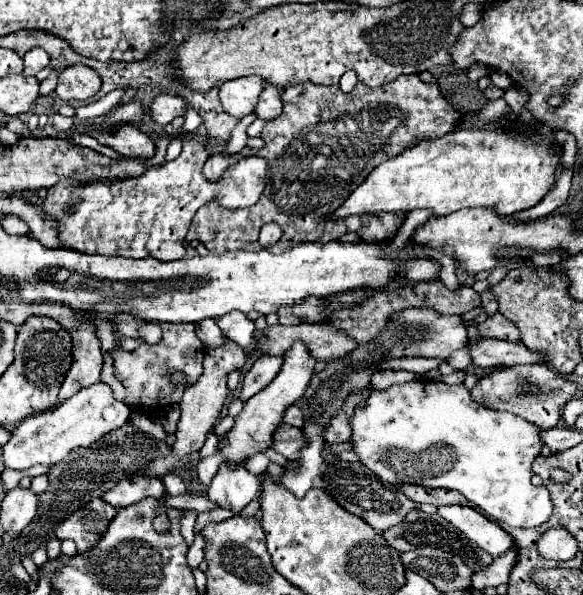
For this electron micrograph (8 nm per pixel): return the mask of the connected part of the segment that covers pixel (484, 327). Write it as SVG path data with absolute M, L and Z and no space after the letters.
M500 312L488 316L488 320L478 324L478 332L482 338L502 338L502 340L510 340L510 342L520 340L518 328L510 320L506 320L506 316L502 316Z

